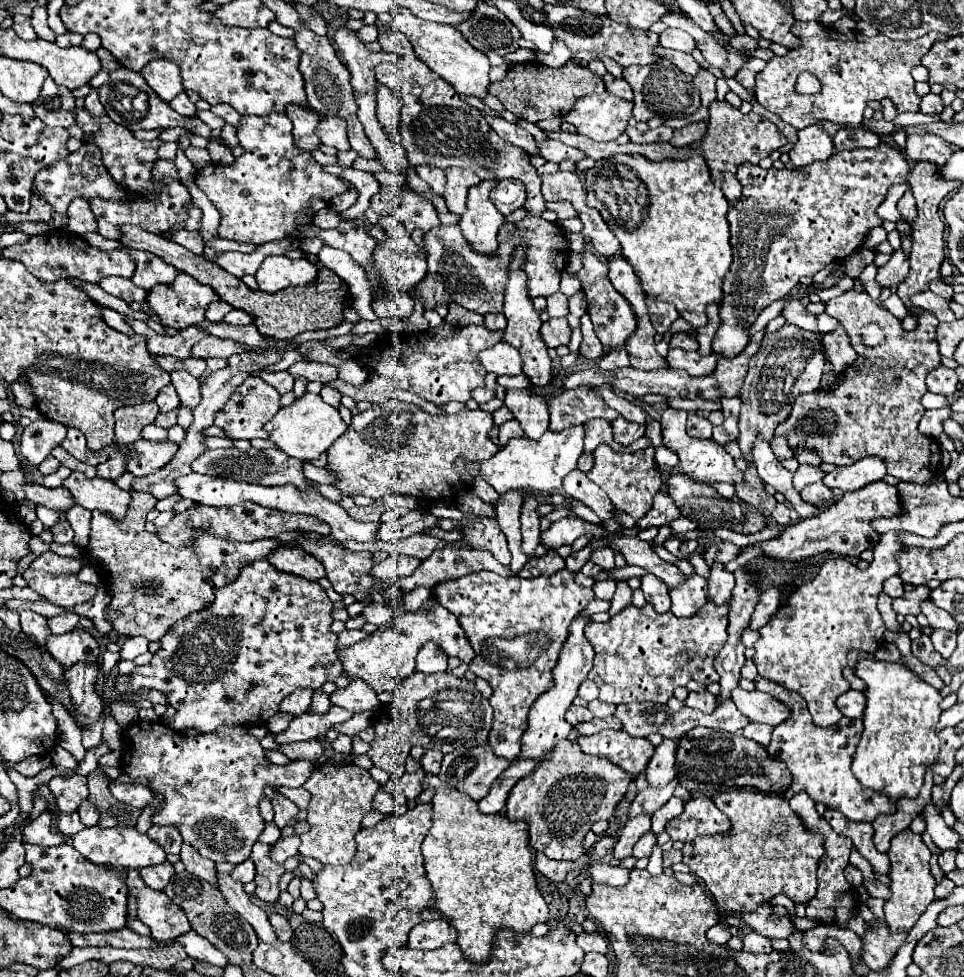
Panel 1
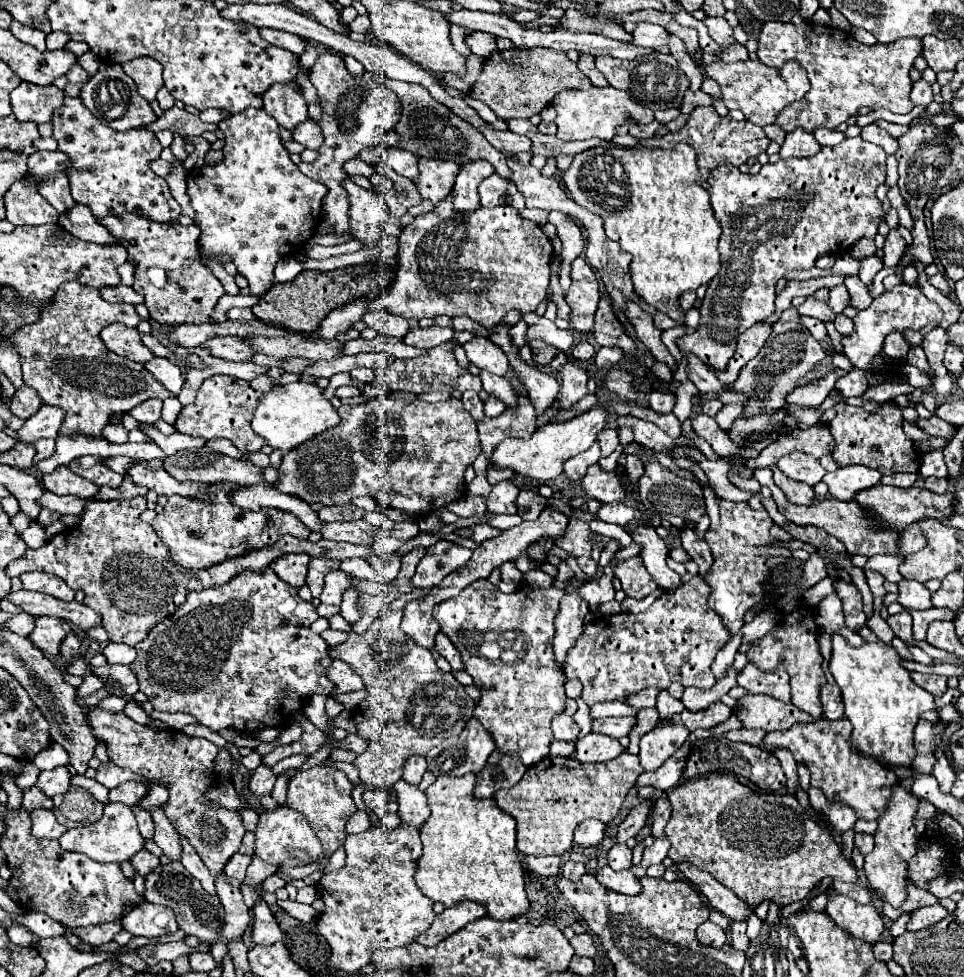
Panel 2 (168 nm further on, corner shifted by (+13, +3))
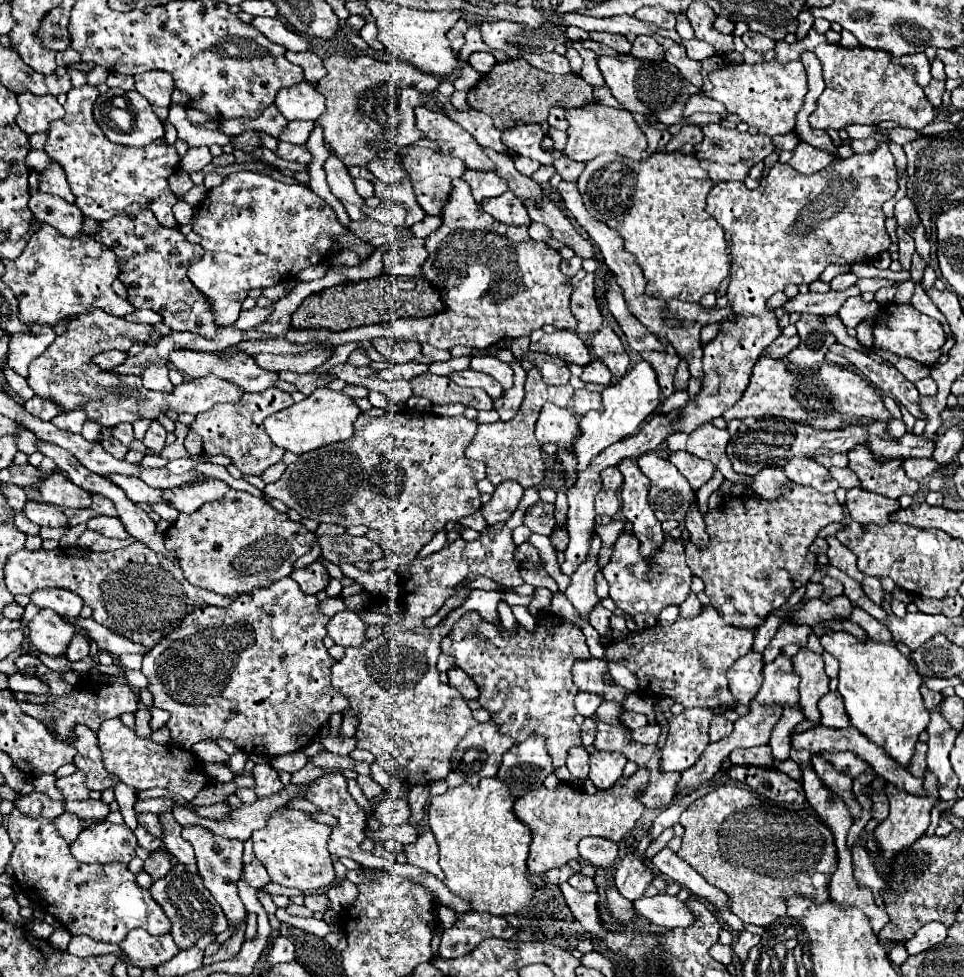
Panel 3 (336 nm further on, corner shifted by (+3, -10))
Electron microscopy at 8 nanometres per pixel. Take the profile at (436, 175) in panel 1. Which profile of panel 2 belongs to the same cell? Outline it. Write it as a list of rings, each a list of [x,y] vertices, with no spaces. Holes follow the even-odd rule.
[[[390,148],[384,156],[384,164],[388,164],[392,170],[396,170],[400,176],[416,178],[418,176],[418,158],[402,148]]]

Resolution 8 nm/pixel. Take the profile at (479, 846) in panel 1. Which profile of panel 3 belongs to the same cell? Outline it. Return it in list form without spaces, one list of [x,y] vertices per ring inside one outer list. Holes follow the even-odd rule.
[[[488,777],[480,781],[480,785],[460,785],[450,787],[444,795],[432,797],[428,805],[428,825],[436,837],[440,849],[440,867],[446,875],[444,885],[464,901],[470,901],[474,911],[486,911],[492,915],[508,915],[518,913],[524,909],[532,899],[532,885],[528,881],[526,859],[528,847],[532,841],[530,829],[524,827],[522,821],[514,815],[514,801],[512,793],[508,793],[508,785],[504,785],[498,777]]]

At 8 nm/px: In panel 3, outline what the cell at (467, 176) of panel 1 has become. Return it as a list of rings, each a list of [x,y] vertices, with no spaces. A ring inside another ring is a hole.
[[[408,147],[406,155],[400,157],[400,161],[410,175],[418,205],[428,215],[442,211],[442,201],[450,195],[452,181],[466,171],[462,161],[458,165],[458,161],[452,161],[438,151],[420,147]]]

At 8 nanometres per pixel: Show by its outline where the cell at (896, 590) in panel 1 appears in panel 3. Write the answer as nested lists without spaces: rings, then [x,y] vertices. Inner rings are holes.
[[[864,577],[862,589],[864,589],[864,593],[866,593],[876,605],[880,605],[880,601],[884,599],[884,589],[882,589],[882,585],[880,585],[880,579],[876,579],[876,577]]]

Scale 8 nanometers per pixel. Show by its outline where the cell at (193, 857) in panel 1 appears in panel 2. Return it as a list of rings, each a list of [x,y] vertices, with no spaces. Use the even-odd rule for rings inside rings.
[[[154,808],[150,810],[154,824],[156,824],[156,834],[154,834],[154,842],[164,850],[164,854],[174,862],[180,860],[182,856],[182,844],[180,844],[180,834],[176,832],[176,828],[170,824],[170,820],[166,820],[162,808]]]

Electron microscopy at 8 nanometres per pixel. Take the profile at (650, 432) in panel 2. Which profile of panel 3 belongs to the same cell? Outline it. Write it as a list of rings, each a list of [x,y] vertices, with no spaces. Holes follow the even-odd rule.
[[[678,451],[670,459],[680,469],[680,473],[684,473],[688,477],[688,483],[692,485],[694,491],[698,491],[700,485],[710,481],[710,477],[714,473],[714,465],[710,461],[698,459],[698,457],[694,457],[694,455],[686,453],[686,451]]]

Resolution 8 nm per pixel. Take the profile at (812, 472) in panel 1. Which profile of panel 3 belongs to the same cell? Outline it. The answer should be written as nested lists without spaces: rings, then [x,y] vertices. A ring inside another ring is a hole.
[[[794,457],[792,461],[788,461],[788,465],[784,465],[784,471],[790,481],[798,485],[810,485],[820,493],[832,493],[838,489],[838,483],[830,477],[828,469],[818,465],[814,459]]]

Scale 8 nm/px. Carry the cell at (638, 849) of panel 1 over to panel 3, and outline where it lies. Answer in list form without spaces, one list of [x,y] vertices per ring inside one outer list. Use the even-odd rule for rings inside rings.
[[[632,853],[624,855],[614,869],[614,885],[618,893],[628,901],[640,899],[654,877],[656,875]]]

